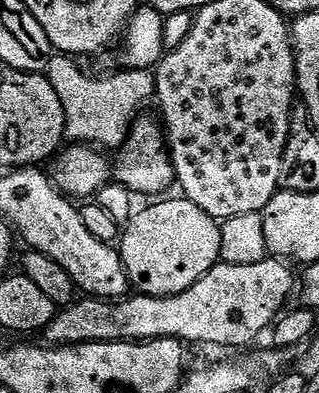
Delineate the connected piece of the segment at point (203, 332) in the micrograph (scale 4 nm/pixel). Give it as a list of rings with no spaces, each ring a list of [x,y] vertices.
[[[268,256],[257,264],[220,261],[209,272],[205,272],[201,280],[185,288],[185,292],[165,296],[135,292],[118,300],[80,297],[56,313],[54,320],[47,325],[45,337],[48,343],[56,346],[72,346],[74,342],[145,342],[148,338],[177,338],[187,344],[204,342],[207,346],[247,346],[280,317],[281,311],[288,305],[287,297],[294,286],[297,286],[296,275],[294,278],[290,268],[278,262],[274,256]]]

